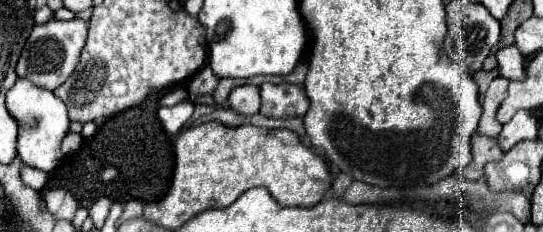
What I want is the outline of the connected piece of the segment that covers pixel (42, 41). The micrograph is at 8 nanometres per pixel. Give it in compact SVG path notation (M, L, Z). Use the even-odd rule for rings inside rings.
M55 17L43 25L35 25L25 47L23 47L23 53L19 57L17 75L29 79L31 83L35 83L43 89L49 89L49 91L57 89L73 73L73 69L79 61L81 49L83 49L85 39L87 39L87 25L89 23L85 23L81 19L61 21Z

